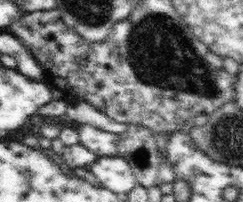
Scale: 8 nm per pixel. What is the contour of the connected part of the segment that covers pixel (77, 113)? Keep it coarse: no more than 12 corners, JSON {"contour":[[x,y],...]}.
{"contour":[[88,101],[68,104],[64,116],[104,132],[122,134],[115,121]]}

